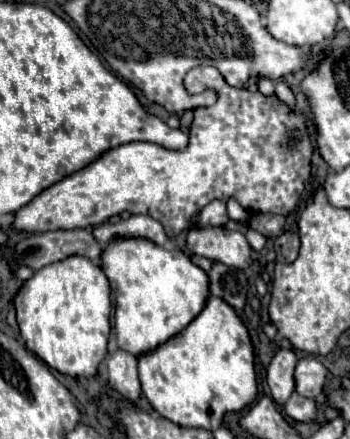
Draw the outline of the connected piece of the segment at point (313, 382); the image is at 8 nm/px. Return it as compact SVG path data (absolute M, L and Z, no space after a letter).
M315 357L299 359L297 369L295 369L295 381L297 381L299 395L315 399L317 395L321 395L325 379L327 379L327 369L321 361L317 361Z

